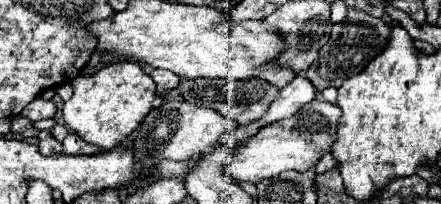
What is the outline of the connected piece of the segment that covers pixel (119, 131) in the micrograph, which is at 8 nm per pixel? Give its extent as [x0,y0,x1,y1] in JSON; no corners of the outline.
[63,63,155,151]

